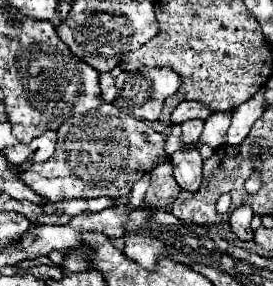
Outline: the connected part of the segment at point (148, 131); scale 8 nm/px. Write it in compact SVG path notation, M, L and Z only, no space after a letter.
M104 103L98 109L90 109L88 113L74 115L60 129L56 131L56 151L54 155L44 163L24 161L22 165L16 165L16 171L20 173L22 183L26 183L32 191L36 191L40 197L50 201L62 201L62 199L90 199L90 197L124 197L128 195L128 189L152 167L156 159L164 159L164 135L156 133L146 121L138 121L130 115L124 115L120 109L116 109L112 103Z

